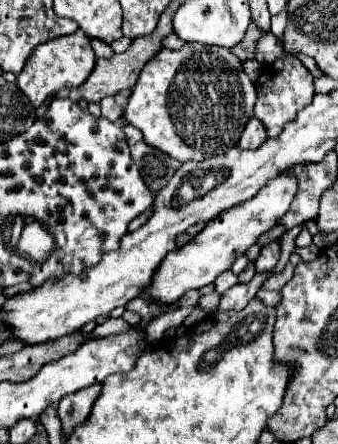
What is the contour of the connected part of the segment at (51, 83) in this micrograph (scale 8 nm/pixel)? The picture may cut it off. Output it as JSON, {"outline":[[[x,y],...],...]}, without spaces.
{"outline":[[[79,29],[71,35],[57,37],[49,43],[43,43],[41,47],[35,47],[33,55],[29,55],[23,71],[17,75],[17,85],[31,99],[31,103],[35,107],[39,107],[49,95],[55,95],[59,89],[79,87],[89,77],[93,67],[95,67],[95,53],[91,49],[91,41]]]}

